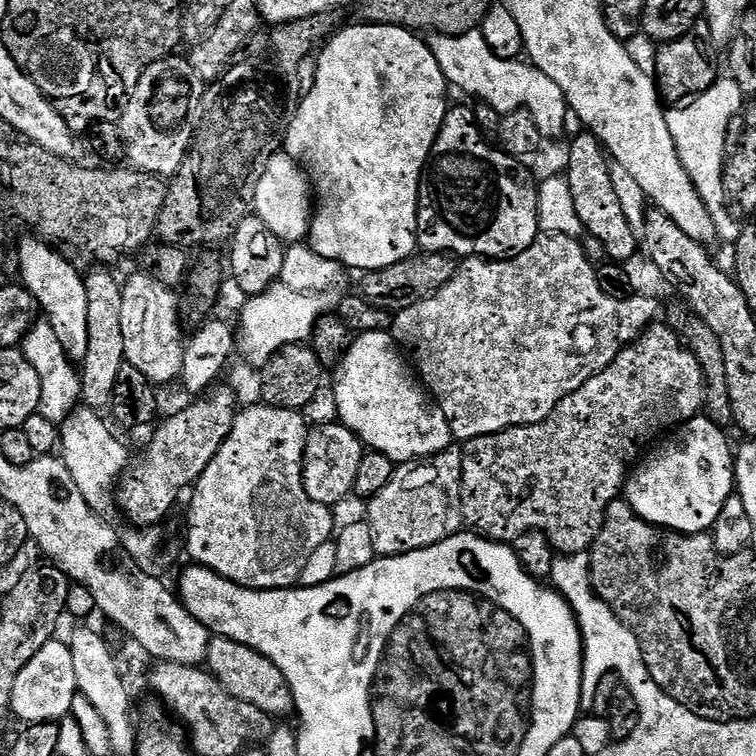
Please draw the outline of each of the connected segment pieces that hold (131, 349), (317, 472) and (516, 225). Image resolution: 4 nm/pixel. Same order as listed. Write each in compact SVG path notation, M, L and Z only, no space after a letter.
M137 271L137 276L132 276L123 281L122 287L122 339L124 341L125 363L147 376L155 385L176 381L181 377L184 365L184 349L186 347L186 332L180 329L180 308L176 305L177 293L173 289L162 286L162 282L149 276L147 272Z
M333 422L324 424L321 428L313 427L304 443L302 457L302 475L304 489L310 499L316 504L337 506L347 496L353 495L354 478L358 478L358 465L362 462L366 448L344 424Z
M449 107L420 186L416 239L424 252L512 260L541 235L537 181L525 163L493 148L484 141L470 109Z

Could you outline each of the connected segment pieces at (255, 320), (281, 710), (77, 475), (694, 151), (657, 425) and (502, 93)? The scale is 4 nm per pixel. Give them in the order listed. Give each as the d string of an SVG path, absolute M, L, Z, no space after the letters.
M277 282L263 294L249 297L244 302L246 304L240 316L240 328L238 324L239 351L244 351L244 356L253 364L253 369L259 370L278 350L309 341L317 320L339 307L342 299L339 292L335 287L324 292L302 293Z
M216 636L209 642L206 668L234 699L252 703L272 718L293 715L292 691L282 670L278 670L278 666L274 666L270 658L258 654L250 646L227 640L225 636Z
M85 404L72 411L59 429L60 457L90 508L104 516L106 512L115 509L116 487L129 467L130 459L127 448L98 415L95 409Z
M717 79L716 84L710 86L710 90L695 97L690 103L669 109L665 113L679 160L698 186L703 185L708 175L717 177L723 171L723 163L728 152L728 133L733 127L732 119L739 112L741 115L746 104L745 94L739 89L736 79L724 79Z
M657 322L649 326L645 332L640 333L637 340L632 341L628 347L622 349L614 363L606 366L606 370L602 370L594 378L587 380L578 391L567 396L541 424L525 424L522 428L507 428L504 432L495 432L489 436L479 436L463 445L462 455L464 461L462 462L460 497L462 498L462 510L464 511L464 524L471 531L481 536L487 536L488 539L497 542L514 542L519 536L527 532L543 532L557 553L587 553L592 545L595 544L596 535L599 534L600 528L603 526L607 507L610 506L612 500L617 499L621 495L622 489L625 487L626 477L630 472L628 463L640 451L643 453L652 444L650 443L651 440L659 432L662 432L661 434L667 433L669 430L675 429L679 425L684 425L688 420L701 415L704 408L704 388L702 366L699 364L698 358L682 339L681 334L679 336L674 329L667 328L663 322Z
M483 31L467 32L461 36L432 34L426 40L434 54L445 80L453 89L461 88L480 100L485 100L499 114L526 111L532 115L541 137L560 136L570 121L568 99L562 94L558 82L551 80L531 62L503 60L486 46Z

